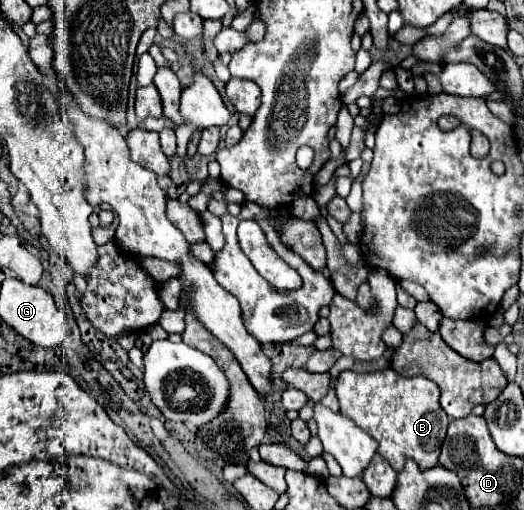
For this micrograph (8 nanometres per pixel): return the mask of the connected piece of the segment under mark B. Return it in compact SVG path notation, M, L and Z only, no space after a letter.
M391 368L377 372L345 370L335 382L335 392L341 414L353 418L357 426L373 434L379 442L377 454L381 454L397 472L405 464L405 458L413 458L421 470L437 466L449 418L439 404L439 388L429 382L429 378L405 378Z

